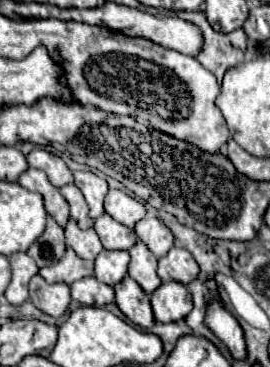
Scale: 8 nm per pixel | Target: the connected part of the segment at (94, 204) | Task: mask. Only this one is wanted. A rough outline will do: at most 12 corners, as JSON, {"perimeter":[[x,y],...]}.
{"perimeter":[[75,171],[75,185],[89,205],[89,217],[103,215],[107,181]]}

